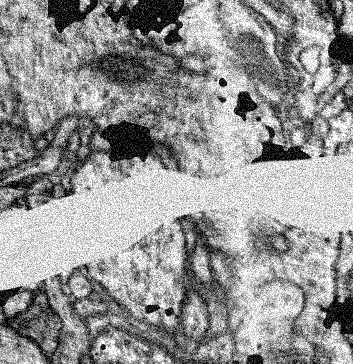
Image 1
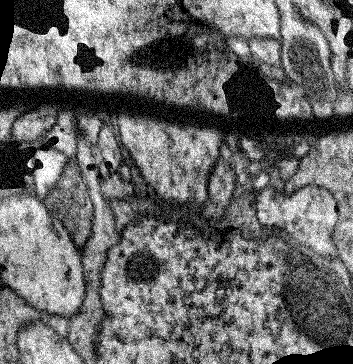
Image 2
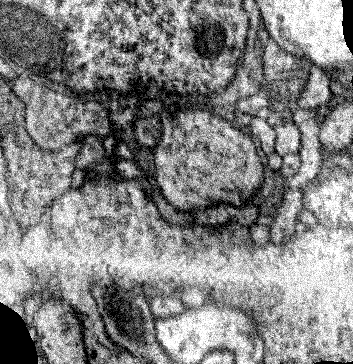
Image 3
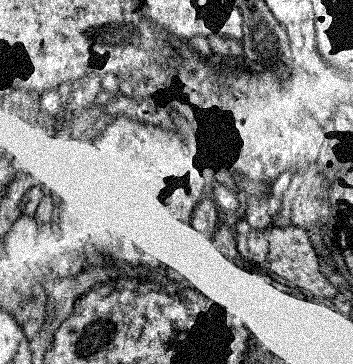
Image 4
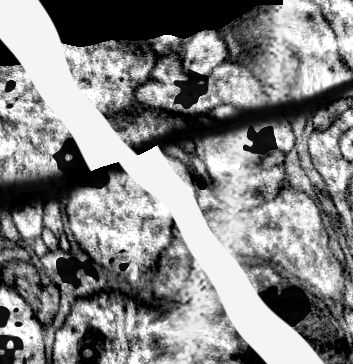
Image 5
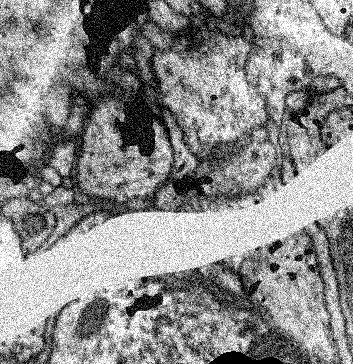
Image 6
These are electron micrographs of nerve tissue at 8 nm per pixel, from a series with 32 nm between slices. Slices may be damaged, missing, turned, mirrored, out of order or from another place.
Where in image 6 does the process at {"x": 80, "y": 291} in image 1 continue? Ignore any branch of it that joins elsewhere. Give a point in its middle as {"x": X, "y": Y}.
{"x": 63, "y": 157}

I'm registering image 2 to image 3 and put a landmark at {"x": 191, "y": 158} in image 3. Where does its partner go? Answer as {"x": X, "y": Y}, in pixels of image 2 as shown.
{"x": 185, "y": 141}

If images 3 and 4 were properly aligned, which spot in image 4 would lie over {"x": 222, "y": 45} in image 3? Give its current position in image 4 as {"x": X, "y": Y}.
{"x": 84, "y": 331}

